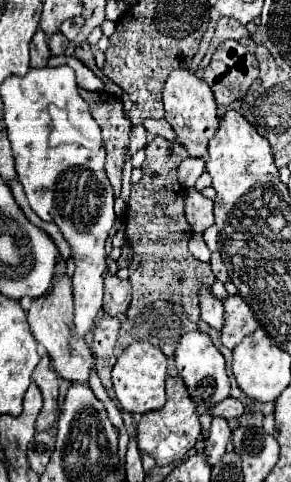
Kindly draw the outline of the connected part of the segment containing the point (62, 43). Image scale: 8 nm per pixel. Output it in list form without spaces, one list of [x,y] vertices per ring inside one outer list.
[[[56,32],[52,38],[50,38],[50,50],[52,50],[52,54],[64,54],[64,50],[68,48],[68,44],[70,44],[70,40],[62,34],[62,32]]]

